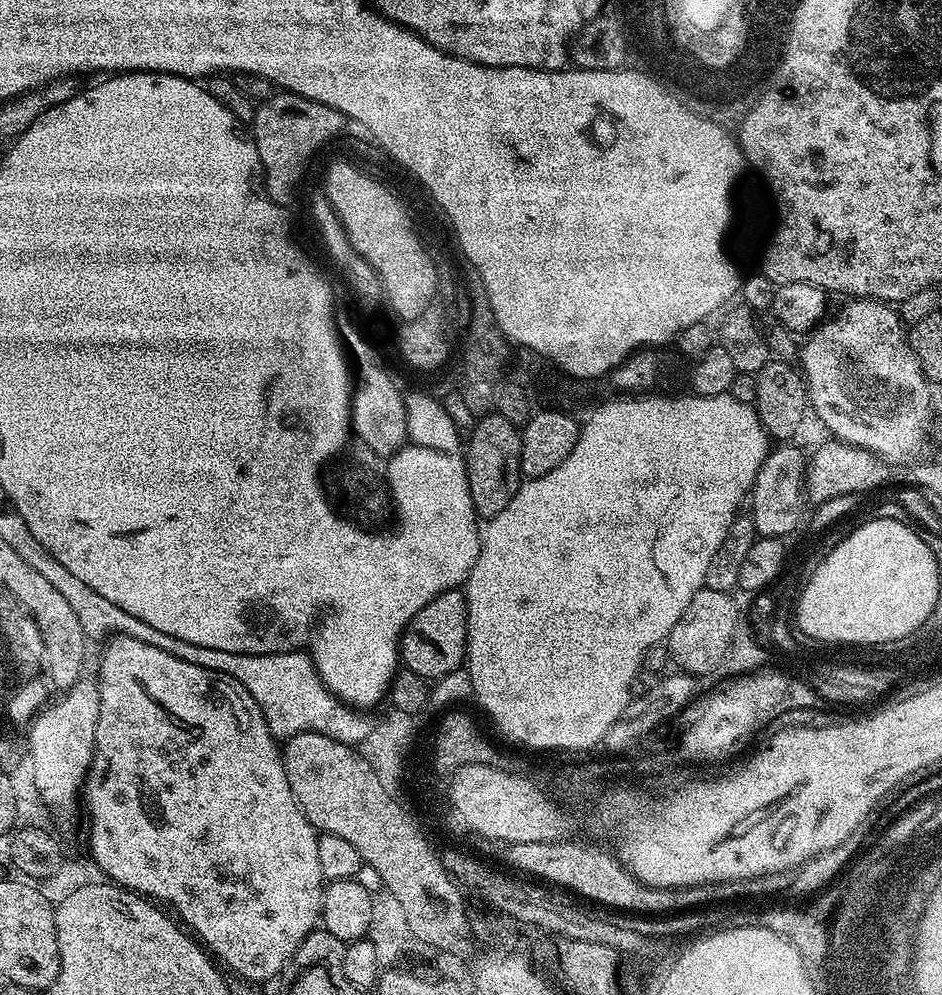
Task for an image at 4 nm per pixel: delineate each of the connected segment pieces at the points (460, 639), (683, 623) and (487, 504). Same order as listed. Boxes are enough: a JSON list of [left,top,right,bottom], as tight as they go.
[[398,591,468,682],[666,586,738,674],[464,415,522,518]]

